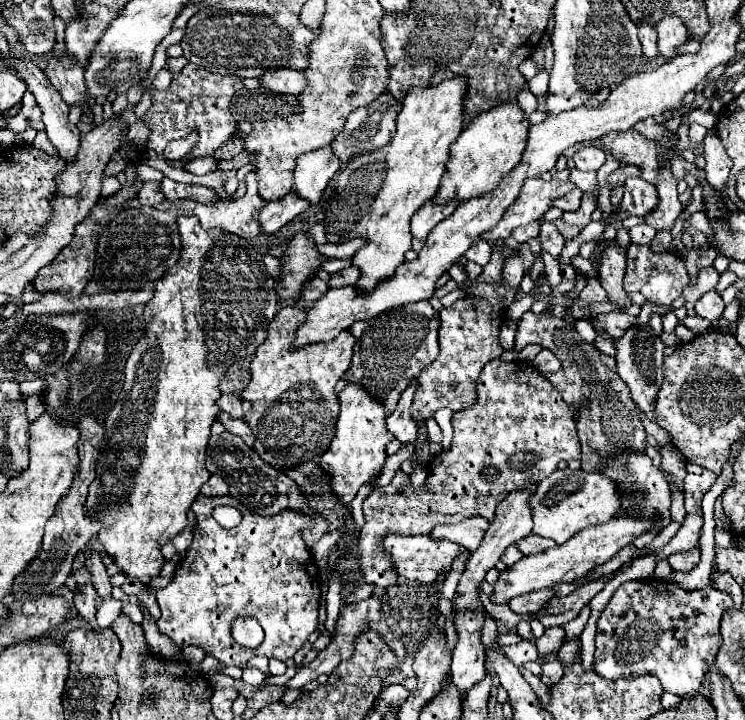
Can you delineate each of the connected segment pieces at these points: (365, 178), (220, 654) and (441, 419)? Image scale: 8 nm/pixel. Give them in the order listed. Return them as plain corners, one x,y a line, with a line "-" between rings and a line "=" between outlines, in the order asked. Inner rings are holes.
453,78
445,80
437,86
429,88
411,88
403,100
403,108
397,116
397,130
389,144
383,148
377,148
369,154
357,156
347,162
345,170
341,168
333,180
329,180
329,186
325,188
323,200
319,202
321,220
325,220
325,234
327,242
331,244
343,244
345,240
353,238
365,238
367,244
361,246
353,258
351,264
359,268
361,278
355,284
355,290
361,294
373,292
377,288
377,282
383,282
385,278
391,278
405,262
405,252
411,250
411,230
409,222
411,216
429,200
433,194
437,194
437,188
441,184
441,178
445,174
445,162
449,160
449,144
457,140
463,128
463,98
467,92
465,78
=
199,496
193,502
197,516
193,544
177,564
173,582
155,592
163,612
157,622
159,632
181,648
189,644
203,648
223,666
241,668
256,654
285,662
317,628
321,578
315,558
301,538
301,530
309,528
309,518
295,510
283,510
277,516
245,512
239,526
225,530
213,522
213,508
219,504
237,508
237,500
231,496
-
237,616
255,616
263,626
265,640
257,650
239,648
233,640
231,624
=
439,408
439,410
435,412
435,416
433,416
435,422
439,424
441,432
443,432
443,442
441,442
441,448
443,448
443,450
449,450
449,446
451,446
451,434
453,434
451,416
453,416
453,412
451,412
449,408

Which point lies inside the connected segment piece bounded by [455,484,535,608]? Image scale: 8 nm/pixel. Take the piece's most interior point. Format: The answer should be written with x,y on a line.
512,521

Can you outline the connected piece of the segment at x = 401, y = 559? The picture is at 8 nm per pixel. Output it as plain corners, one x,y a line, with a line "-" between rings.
387,534
383,538
383,550
391,556
391,562
397,568
399,576
403,576
407,580
415,580
415,582
433,584
439,574
449,574
451,572
451,562
459,554
461,546
453,544
449,540
433,540
431,536

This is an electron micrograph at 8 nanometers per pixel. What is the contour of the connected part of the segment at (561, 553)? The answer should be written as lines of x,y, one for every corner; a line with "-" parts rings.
615,516
615,518
611,518
609,522
605,522
601,526
589,526
585,530
577,532
577,536
569,538
569,542
565,542
563,546
553,546
553,548
545,550
545,552
523,556
517,564
507,566
503,572
499,572
499,580
495,582
491,602
507,604
511,598
533,592
533,590
551,588
551,586
561,584
561,582
569,584
569,582
585,576
587,572
591,572
595,566
605,564
607,560
611,560
623,546
629,546
633,538
645,534
649,528
651,528
649,520
629,518
629,516

